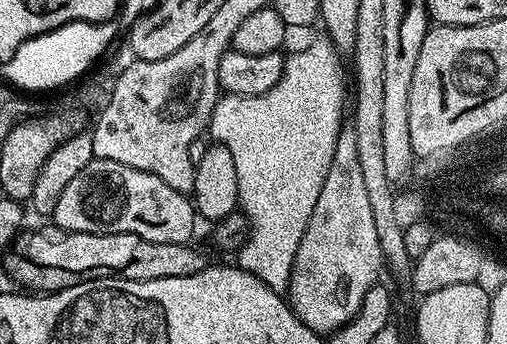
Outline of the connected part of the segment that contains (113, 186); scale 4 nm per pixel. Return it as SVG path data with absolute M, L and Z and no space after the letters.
M94 158L67 184L55 212L51 216L54 226L84 234L134 234L143 240L155 240L159 244L189 242L193 234L195 211L188 197L170 188L139 168L127 168L115 160Z

